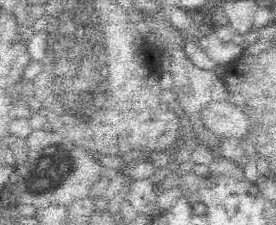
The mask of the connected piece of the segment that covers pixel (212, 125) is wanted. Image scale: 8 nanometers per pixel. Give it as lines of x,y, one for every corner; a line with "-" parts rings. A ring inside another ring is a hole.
218,102
206,104
198,112
198,120
202,122
204,128
216,132
216,134
230,134
230,136
242,136
246,132
246,116
230,106
228,102

